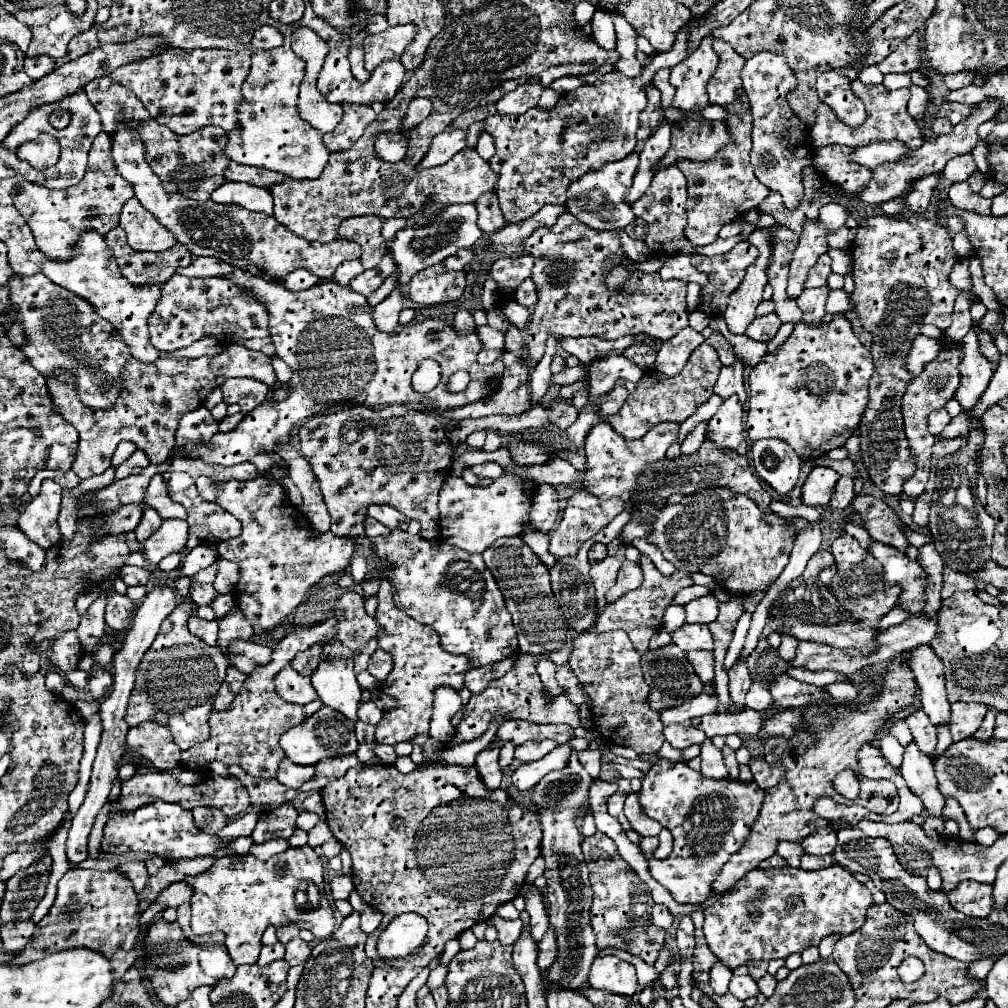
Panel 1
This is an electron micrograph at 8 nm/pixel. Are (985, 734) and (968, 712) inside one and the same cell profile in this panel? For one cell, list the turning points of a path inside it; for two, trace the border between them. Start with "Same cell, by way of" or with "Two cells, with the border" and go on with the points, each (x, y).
Two cells, with the border (973, 737), (978, 731), (978, 729), (980, 729), (980, 726), (982, 725), (984, 717), (989, 708)

